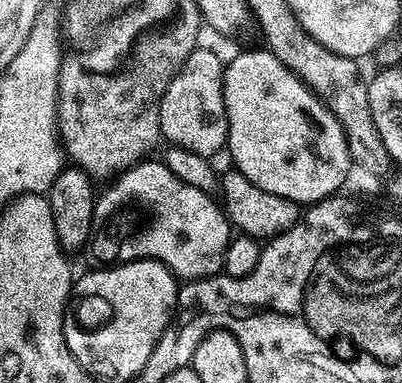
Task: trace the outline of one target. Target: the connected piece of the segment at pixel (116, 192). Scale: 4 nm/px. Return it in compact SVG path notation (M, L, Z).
M143 160L134 166L127 167L117 175L118 178L106 191L97 195L94 203L94 226L90 229L90 240L88 243L88 251L95 258L98 264L121 264L124 262L139 262L141 258L152 258L155 262L163 262L175 275L182 280L193 280L195 278L209 278L222 270L222 261L224 260L224 252L228 248L232 237L232 227L226 213L222 211L221 205L217 201L210 199L211 195L200 188L192 188L192 184L184 184L184 180L180 180L180 176L176 176L168 169L160 160Z

